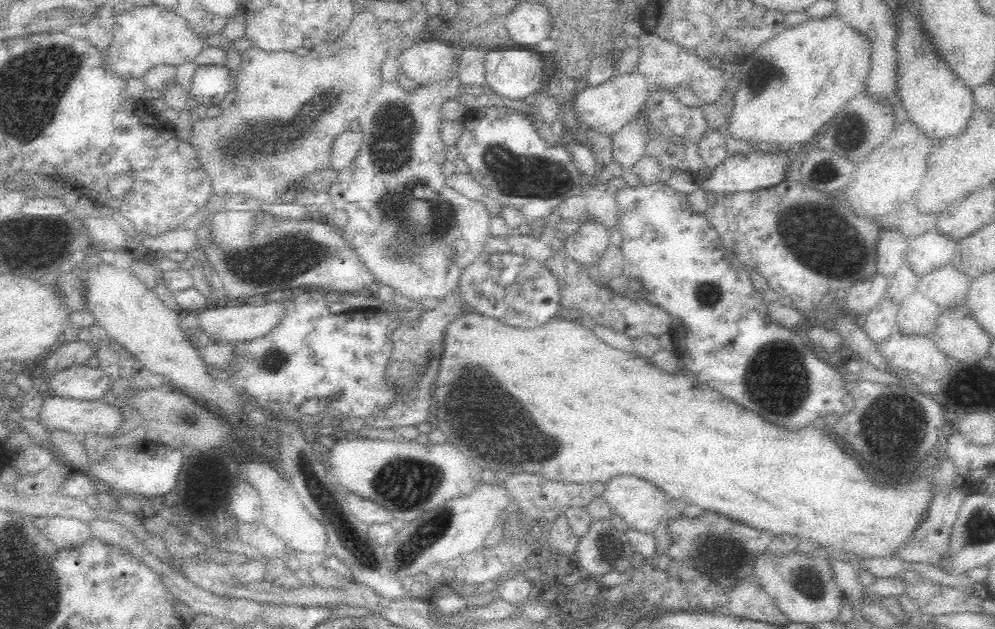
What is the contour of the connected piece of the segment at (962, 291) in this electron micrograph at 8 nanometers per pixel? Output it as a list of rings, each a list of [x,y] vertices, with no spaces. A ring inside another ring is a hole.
[[[947,263],[934,267],[928,274],[920,275],[916,288],[944,307],[947,303],[962,303],[971,280],[968,272],[962,272],[962,269],[958,270],[958,267]]]

